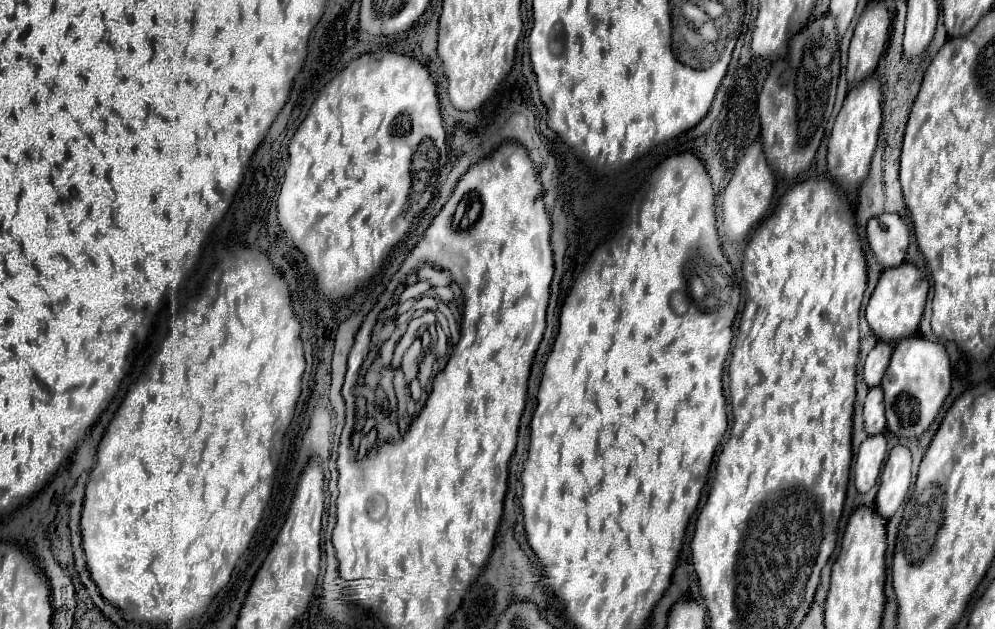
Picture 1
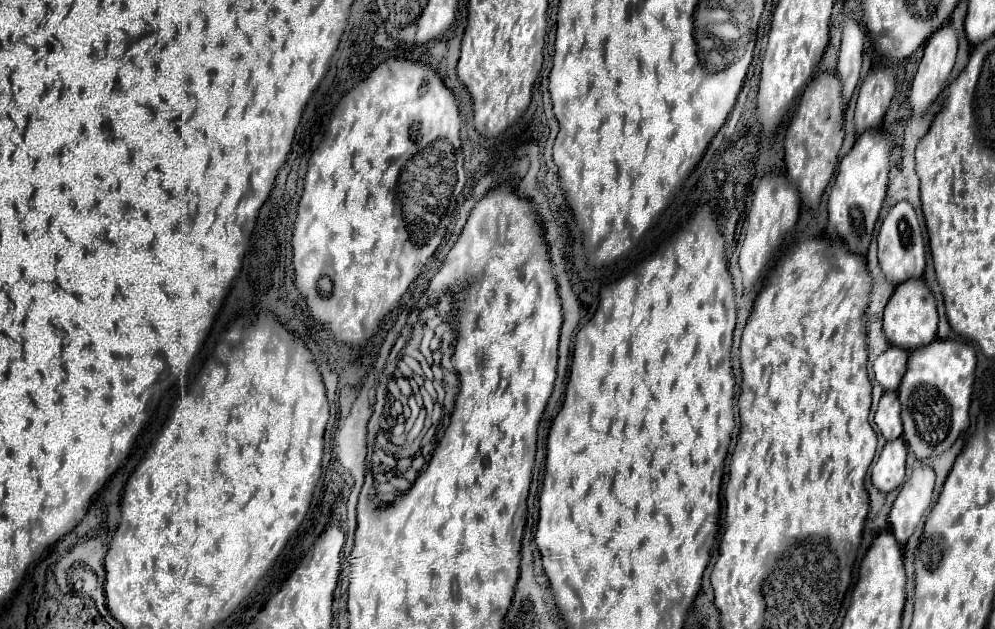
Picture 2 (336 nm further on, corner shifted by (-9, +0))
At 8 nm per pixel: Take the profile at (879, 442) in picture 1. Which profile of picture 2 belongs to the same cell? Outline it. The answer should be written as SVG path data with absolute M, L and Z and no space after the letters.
M903 437L895 439L895 441L887 441L885 449L881 451L881 455L871 471L871 479L873 479L875 489L889 493L903 483L905 457L907 457L907 445L905 445Z

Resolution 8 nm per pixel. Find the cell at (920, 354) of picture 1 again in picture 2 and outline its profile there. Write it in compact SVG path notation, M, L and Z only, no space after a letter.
M935 339L911 351L907 373L899 387L903 439L917 459L937 457L947 451L971 425L969 405L975 379L975 349L961 341Z

